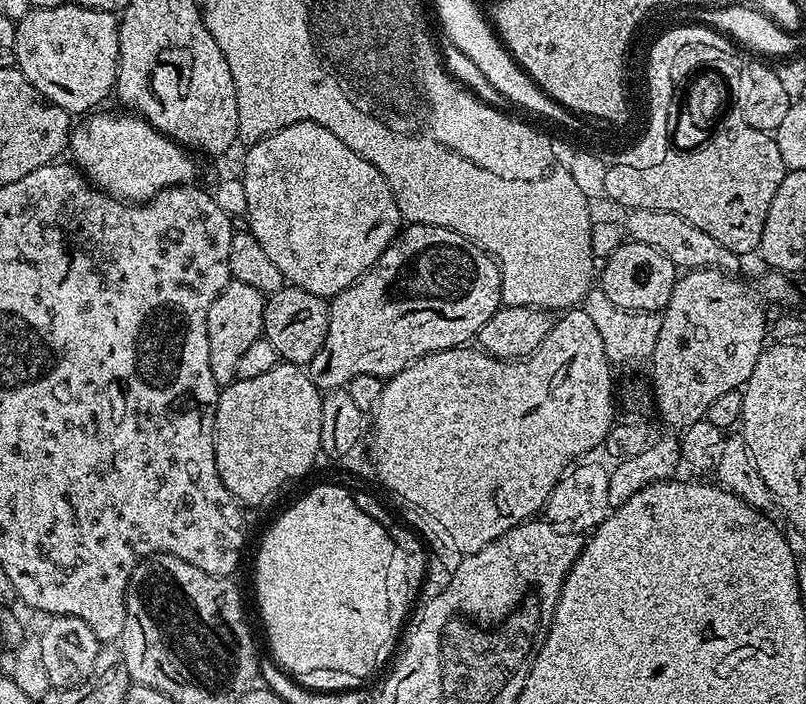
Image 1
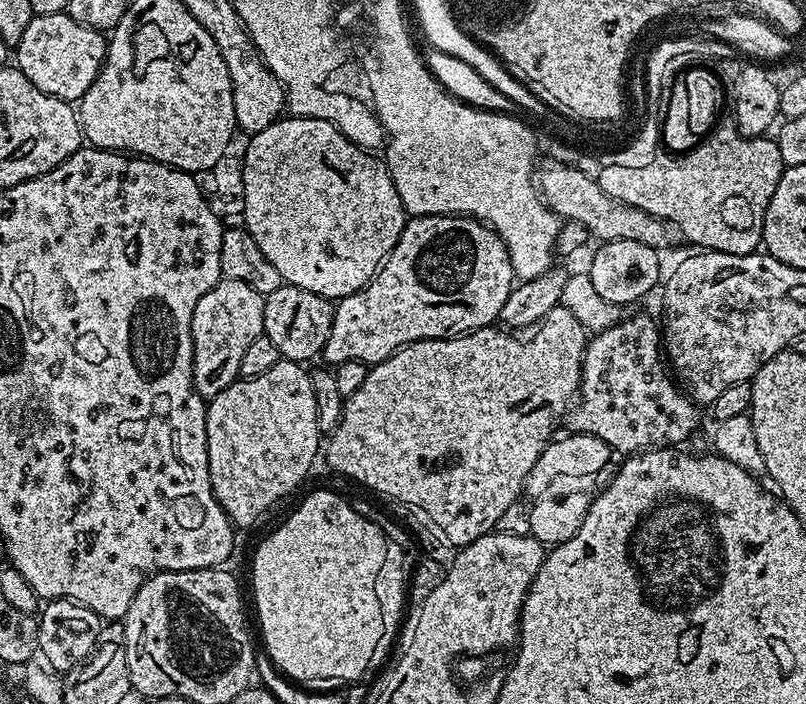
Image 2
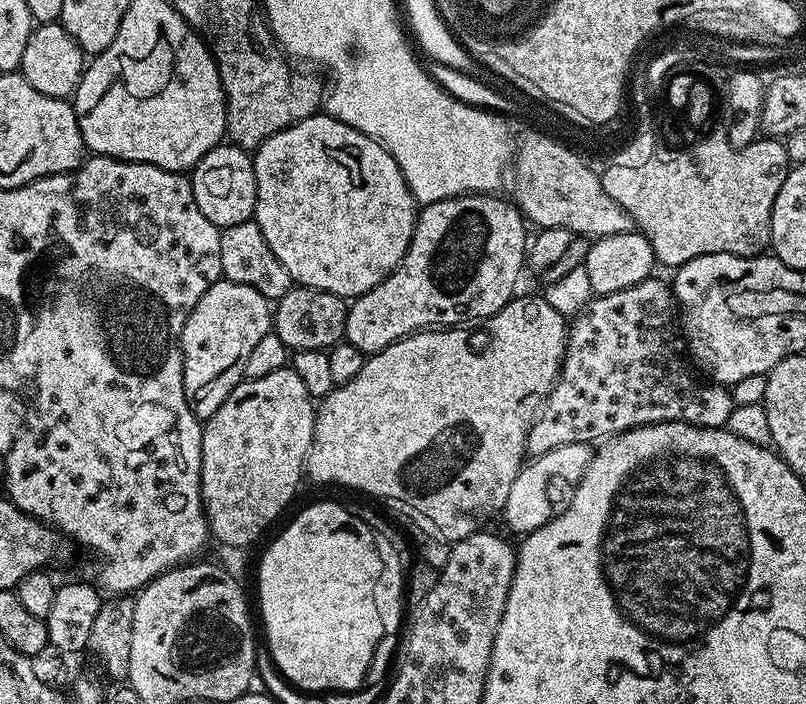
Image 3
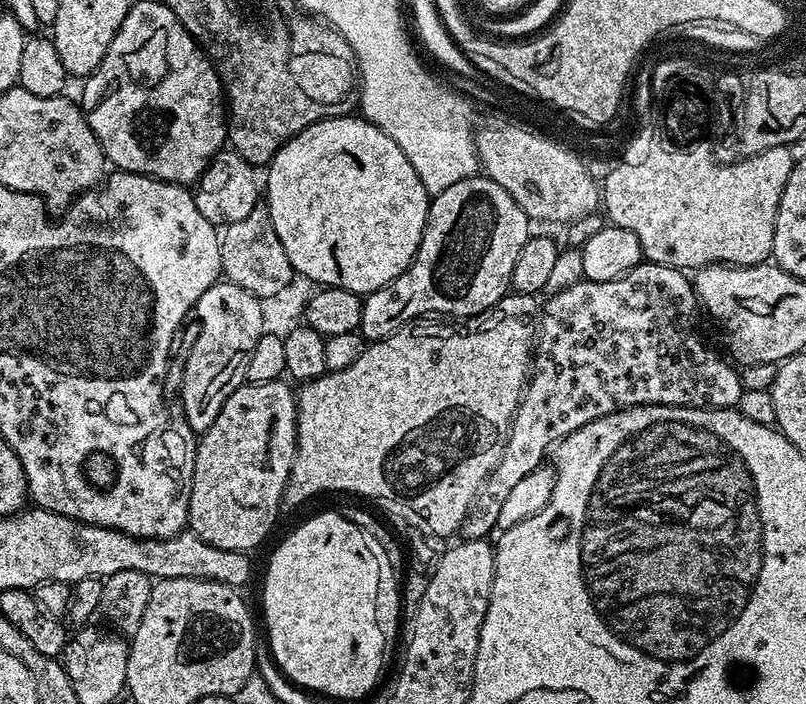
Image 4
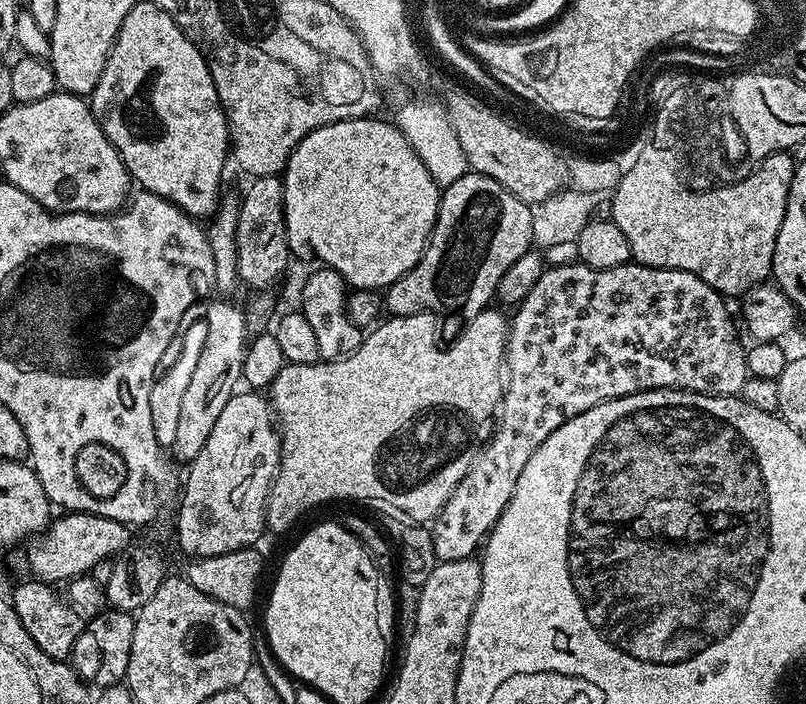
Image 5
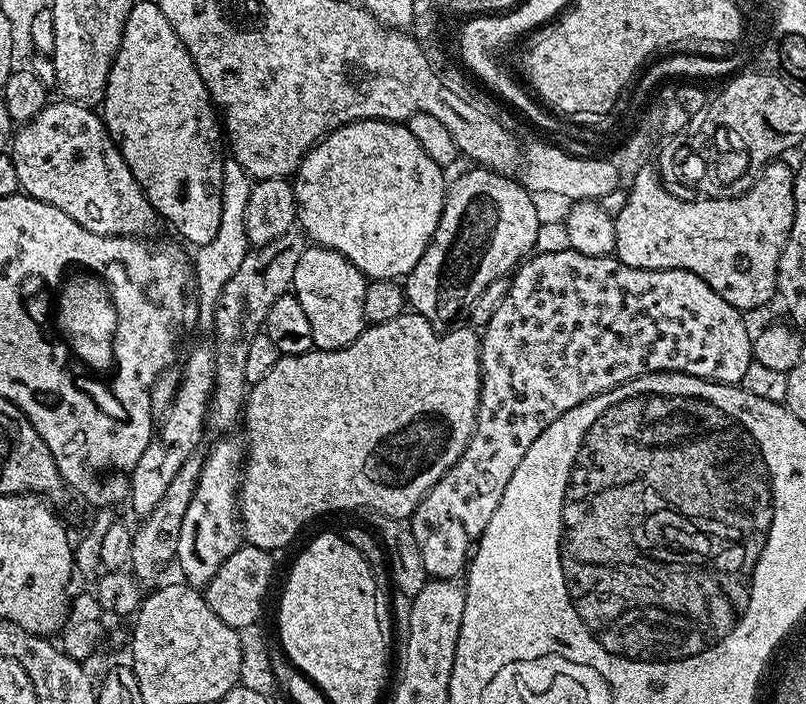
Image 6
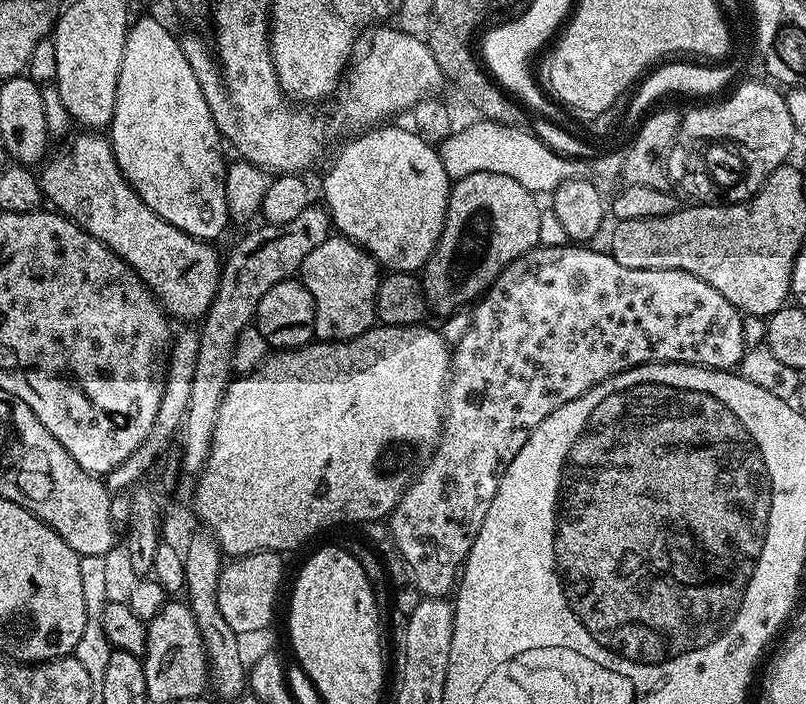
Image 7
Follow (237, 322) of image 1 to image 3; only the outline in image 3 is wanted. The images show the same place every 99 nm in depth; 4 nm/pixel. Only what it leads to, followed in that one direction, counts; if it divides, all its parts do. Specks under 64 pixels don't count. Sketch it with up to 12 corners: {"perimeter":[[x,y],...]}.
{"perimeter":[[198,298],[180,335],[184,397],[208,420],[244,379],[254,346],[273,331],[204,330]]}

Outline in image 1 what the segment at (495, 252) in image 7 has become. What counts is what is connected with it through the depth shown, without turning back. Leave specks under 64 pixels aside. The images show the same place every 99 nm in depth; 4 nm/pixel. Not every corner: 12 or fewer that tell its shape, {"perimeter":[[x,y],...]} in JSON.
{"perimeter":[[408,224],[331,297],[316,388],[467,345],[500,268]]}

